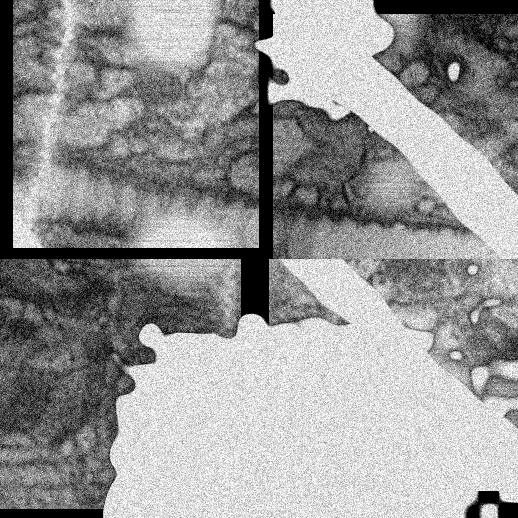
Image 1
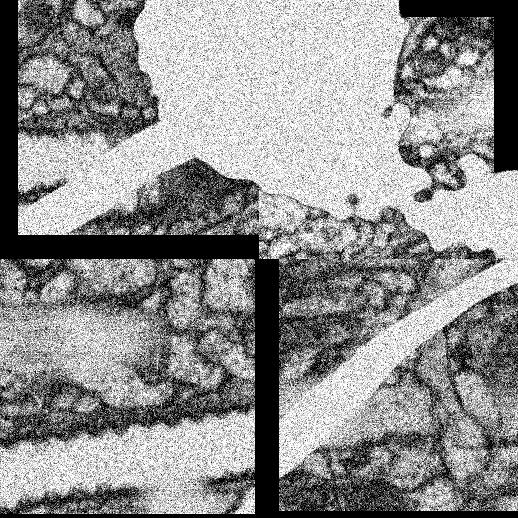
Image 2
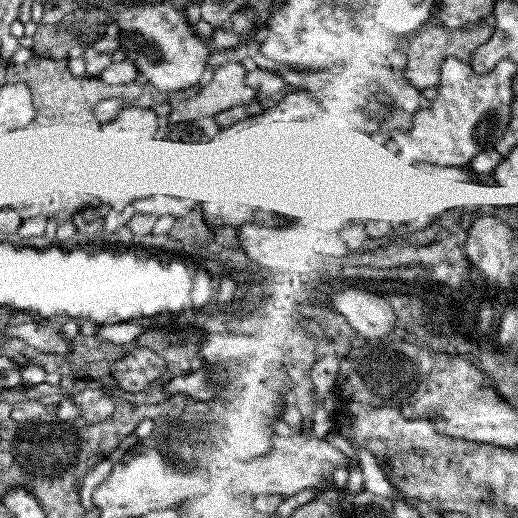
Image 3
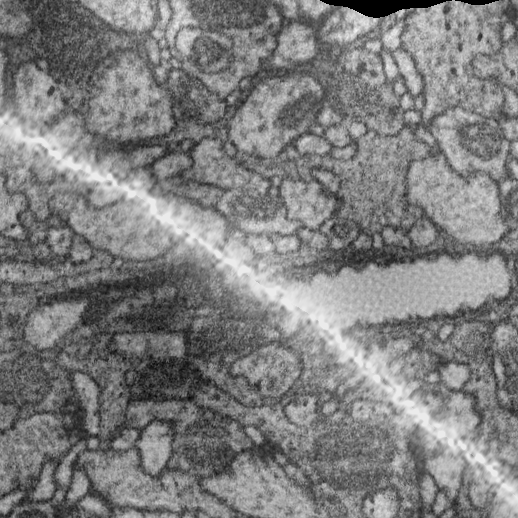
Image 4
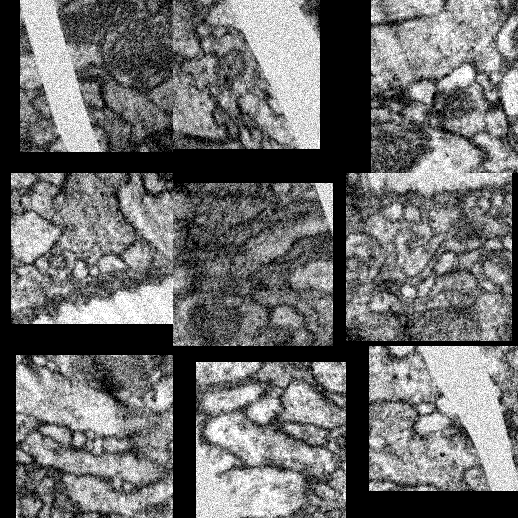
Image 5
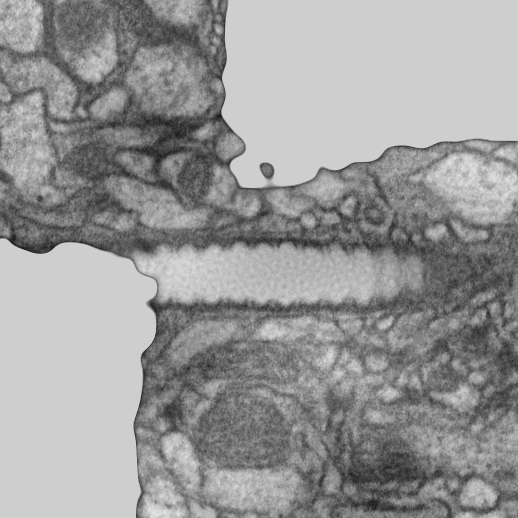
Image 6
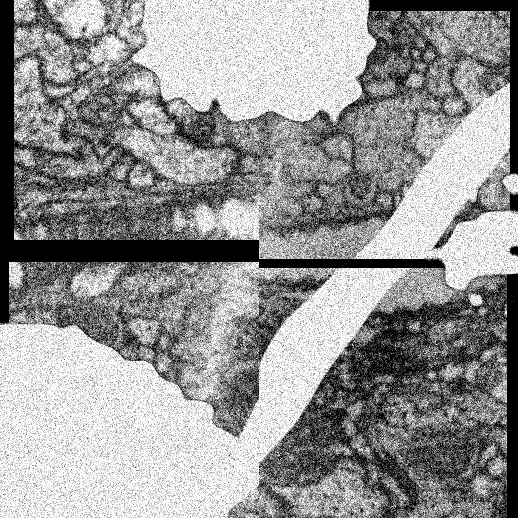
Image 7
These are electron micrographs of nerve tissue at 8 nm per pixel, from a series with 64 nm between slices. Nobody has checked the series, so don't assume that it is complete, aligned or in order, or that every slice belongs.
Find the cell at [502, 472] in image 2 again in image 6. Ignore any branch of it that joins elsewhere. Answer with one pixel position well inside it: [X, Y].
[203, 512]

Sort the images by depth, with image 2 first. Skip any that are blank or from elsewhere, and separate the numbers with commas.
2, 6, 1, 7, 3, 4, 5

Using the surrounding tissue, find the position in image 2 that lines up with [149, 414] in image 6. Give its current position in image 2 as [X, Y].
[439, 356]

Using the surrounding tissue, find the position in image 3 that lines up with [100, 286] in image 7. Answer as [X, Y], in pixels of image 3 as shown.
[373, 327]

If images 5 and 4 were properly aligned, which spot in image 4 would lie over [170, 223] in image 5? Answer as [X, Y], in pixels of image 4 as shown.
[461, 196]

